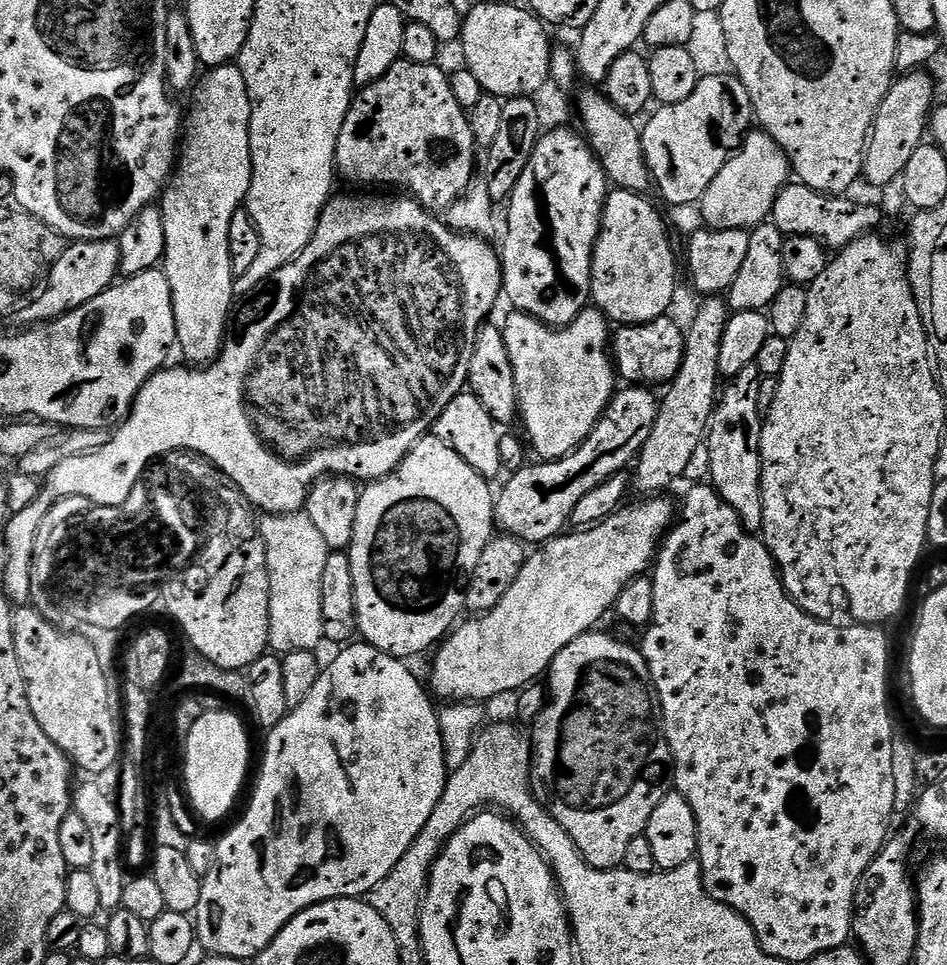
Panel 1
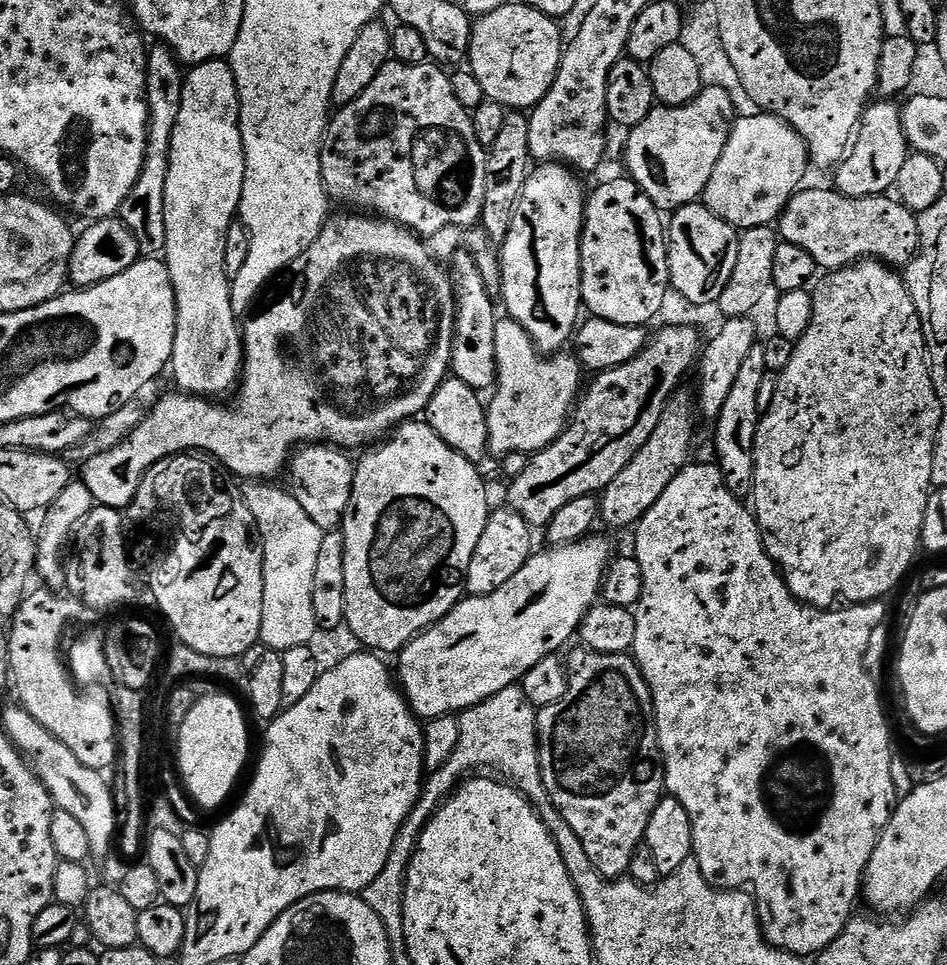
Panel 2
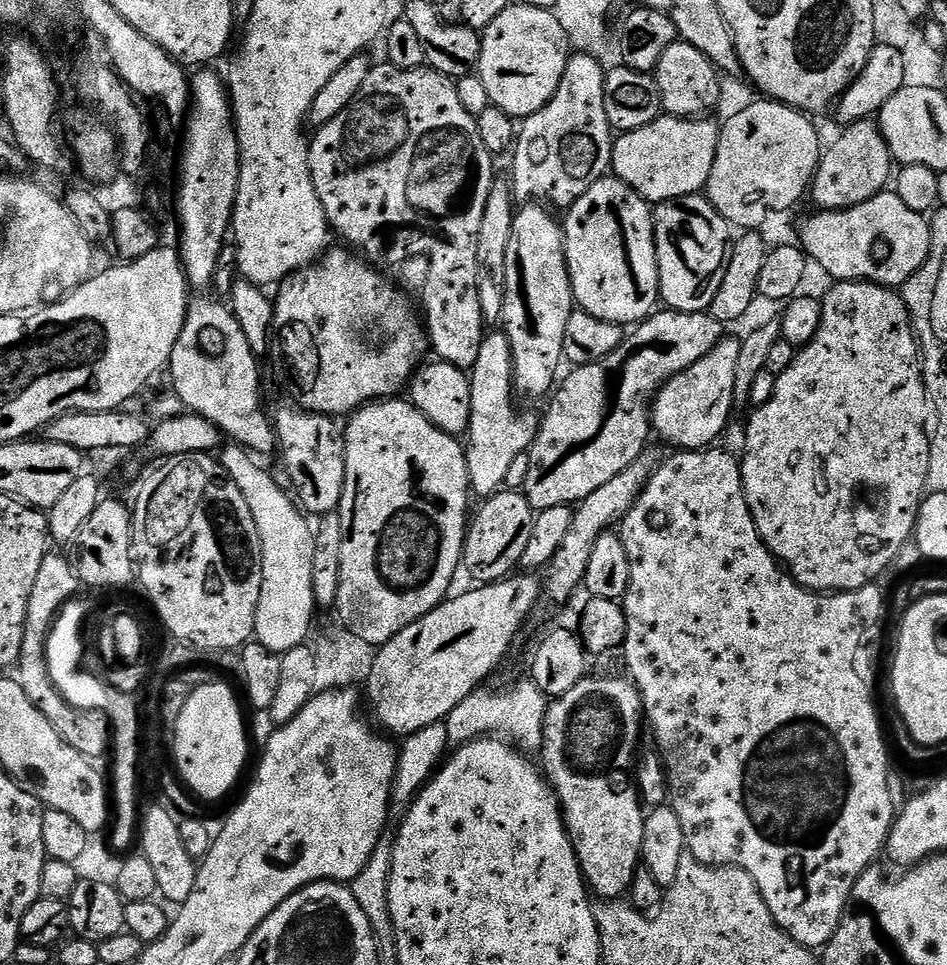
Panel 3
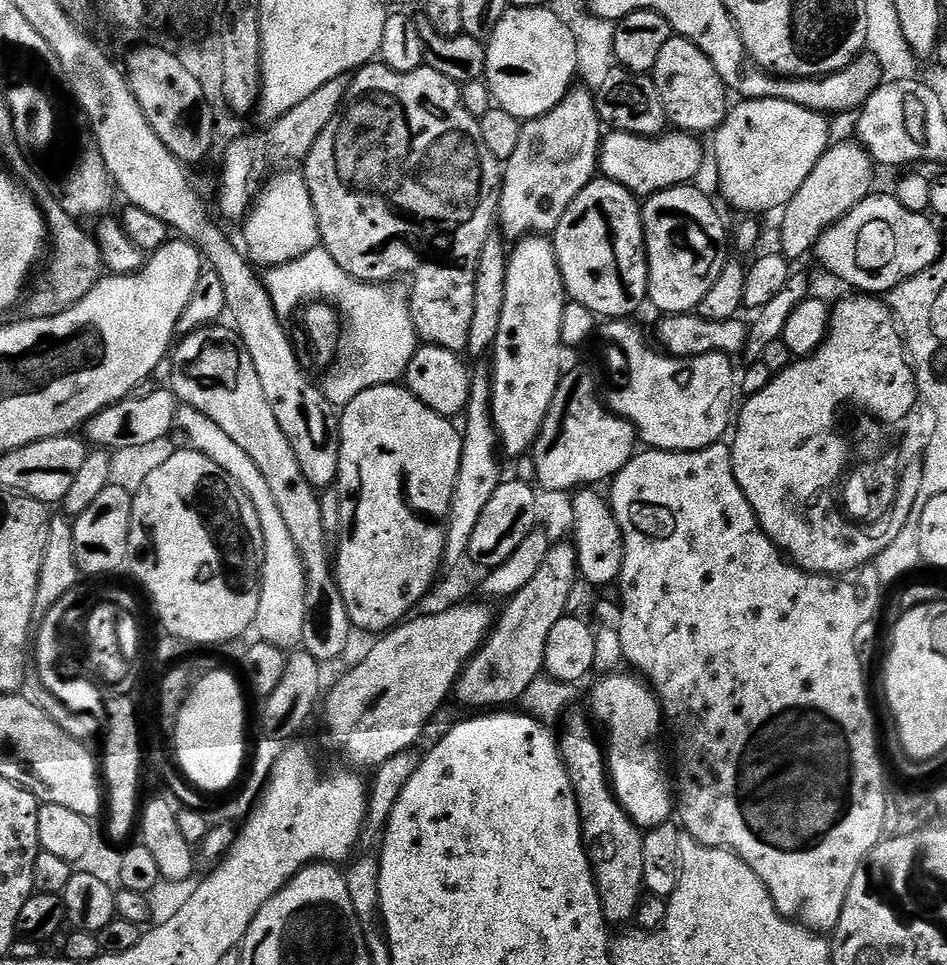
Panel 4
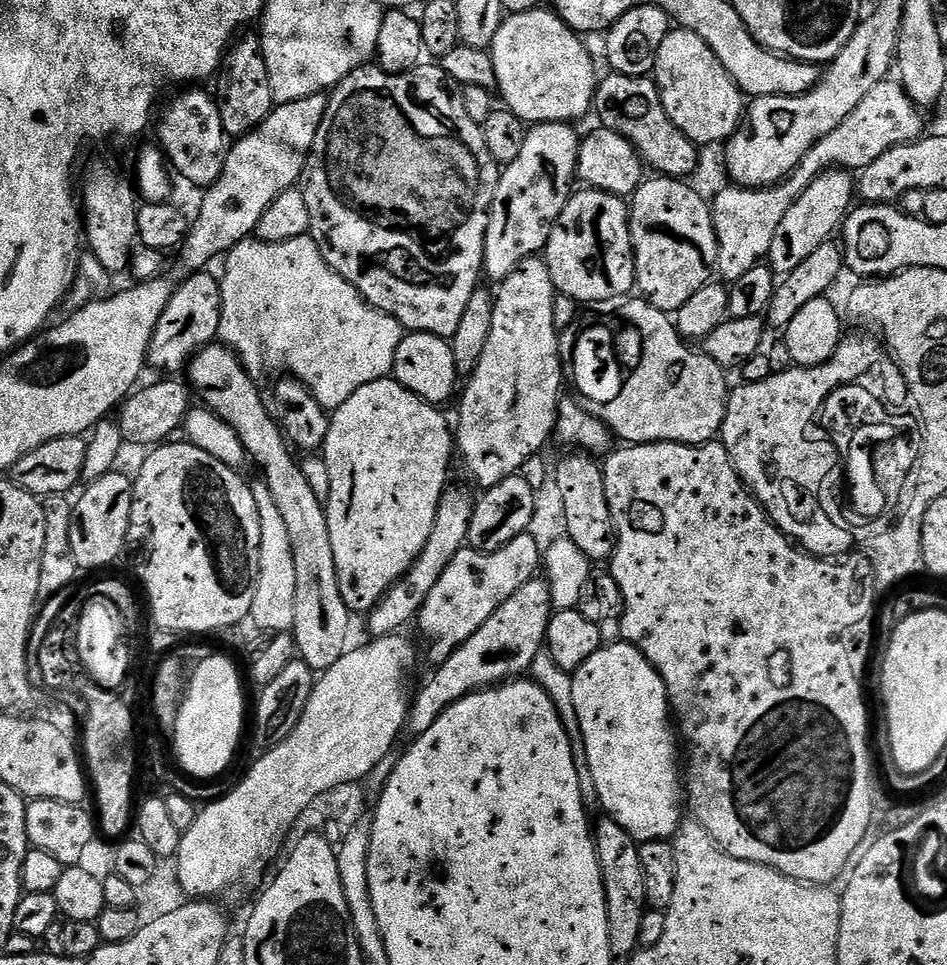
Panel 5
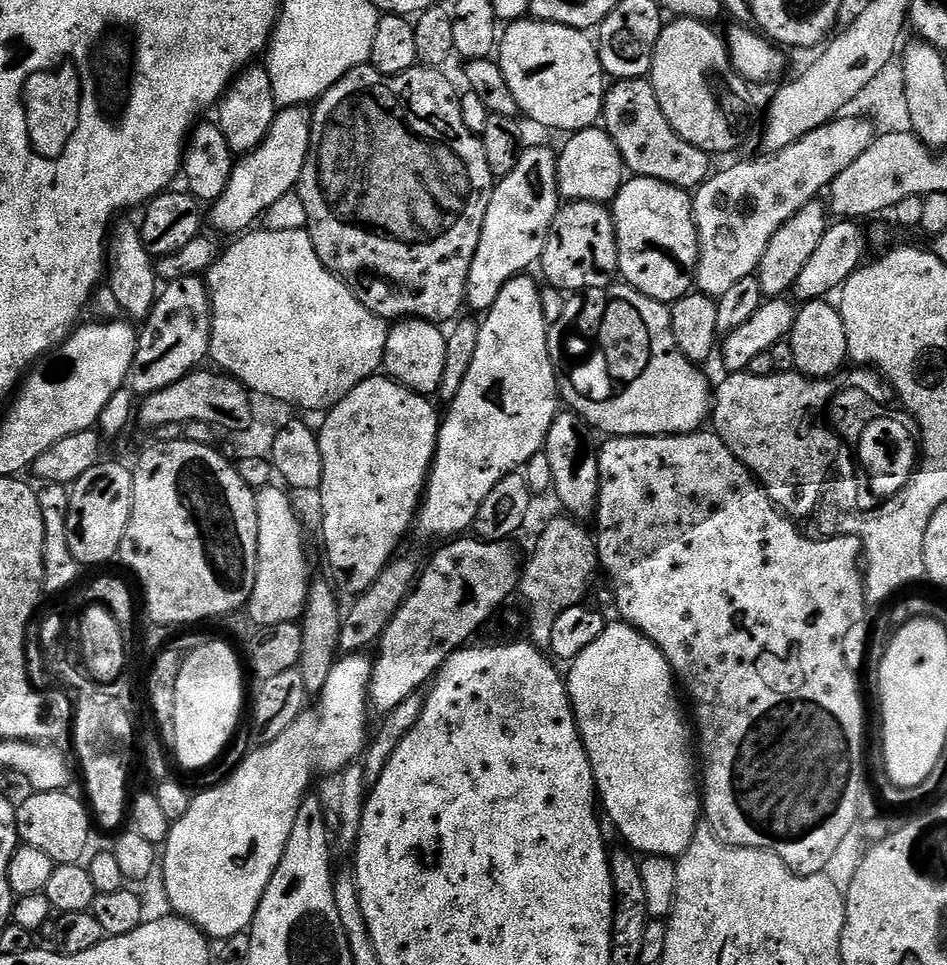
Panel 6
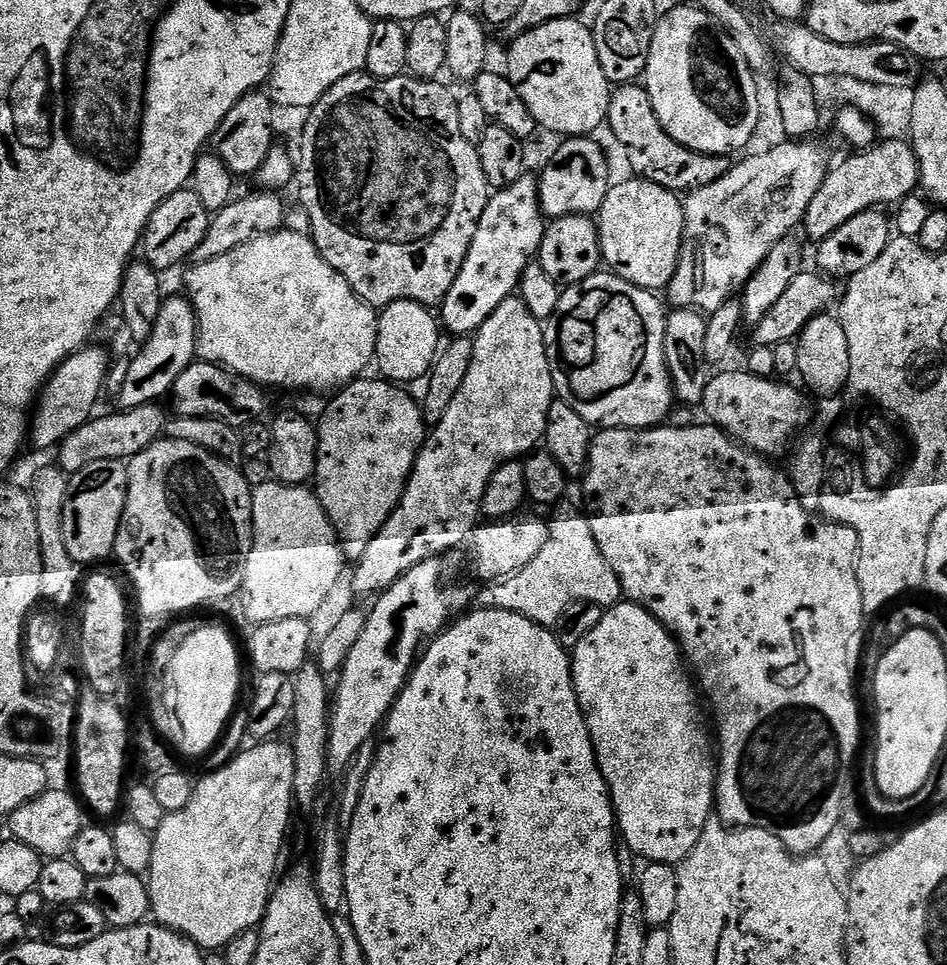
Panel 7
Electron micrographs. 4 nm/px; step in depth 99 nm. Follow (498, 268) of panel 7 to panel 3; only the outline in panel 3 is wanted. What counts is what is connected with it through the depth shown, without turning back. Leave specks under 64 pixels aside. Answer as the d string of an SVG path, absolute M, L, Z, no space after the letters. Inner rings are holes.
M583 54L569 55L566 74L562 74L562 82L558 90L554 90L554 98L550 98L550 102L546 102L542 110L523 117L514 151L510 156L510 179L517 201L543 202L553 209L567 210L578 198L582 198L582 194L586 194L586 190L590 190L590 186L594 186L594 182L609 175L614 130L610 126L610 118L606 118L605 75L605 68L594 57Z

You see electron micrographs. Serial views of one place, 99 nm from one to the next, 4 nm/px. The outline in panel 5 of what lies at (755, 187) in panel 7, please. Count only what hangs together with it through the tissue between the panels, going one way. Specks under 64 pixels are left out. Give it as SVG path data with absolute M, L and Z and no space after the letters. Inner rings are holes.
M892 78L886 79L878 86L874 86L874 90L870 90L870 94L866 94L866 98L862 98L862 102L858 102L858 106L854 106L854 110L850 110L850 114L846 114L846 118L842 118L842 122L838 122L838 126L834 126L834 130L830 130L830 134L826 134L826 138L819 140L808 151L806 158L802 158L802 162L798 162L798 166L785 180L781 180L778 184L772 184L768 188L724 187L710 201L712 221L718 238L716 268L719 275L721 272L725 276L723 279L728 282L737 280L742 278L742 274L746 274L746 270L750 270L767 257L770 242L774 242L774 230L778 230L782 218L786 218L786 210L790 210L792 203L802 195L806 186L810 186L810 182L814 182L816 176L822 175L829 168L862 170L866 166L870 166L870 162L882 158L882 154L886 154L886 150L894 150L894 146L902 146L912 140L921 139L925 135L926 124L924 128L924 120L920 116L923 116L921 109L917 108L916 104L908 97L904 85Z

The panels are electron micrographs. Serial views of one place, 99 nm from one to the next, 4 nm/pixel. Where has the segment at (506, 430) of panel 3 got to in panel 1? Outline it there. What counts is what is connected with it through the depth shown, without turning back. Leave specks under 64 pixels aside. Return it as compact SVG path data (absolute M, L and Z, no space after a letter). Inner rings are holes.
M589 306L585 308L583 312L580 312L578 314L578 318L574 318L574 322L570 322L567 326L565 326L565 328L551 328L550 325L543 324L543 322L541 322L540 320L536 320L535 318L533 318L533 316L527 316L527 314L525 314L524 312L512 310L509 311L509 313L510 313L509 316L506 317L505 320L502 320L502 331L504 334L504 341L506 342L506 350L510 354L510 366L514 366L514 382L518 386L518 402L520 403L520 415L518 417L518 420L521 425L524 423L525 433L523 432L523 435L526 437L526 440L527 440L526 435L528 435L529 441L527 440L527 443L530 445L530 448L531 448L530 443L532 443L532 448L534 451L537 452L538 455L540 455L537 457L539 457L541 461L560 460L563 456L568 456L571 454L571 452L576 451L576 447L578 447L580 443L583 440L585 440L585 438L587 438L587 436L590 435L590 433L596 428L596 423L600 421L600 419L602 418L602 414L604 413L604 411L608 409L608 403L611 402L612 397L615 396L618 391L618 373L616 371L616 366L612 359L612 353L610 351L610 328L608 332L608 327L610 327L610 321L608 317L605 316L604 313L601 312L600 309L595 306Z

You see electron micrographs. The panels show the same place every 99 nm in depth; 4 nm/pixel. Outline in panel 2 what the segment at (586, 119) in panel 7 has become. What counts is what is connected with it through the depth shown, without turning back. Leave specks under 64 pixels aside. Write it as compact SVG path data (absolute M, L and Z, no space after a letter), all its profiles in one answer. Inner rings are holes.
M509 2L502 6L502 10L494 10L494 14L486 14L473 23L467 63L474 78L482 82L482 90L487 99L498 102L505 110L531 110L551 90L565 47L566 40L562 35L561 25L553 17L542 14L523 2Z

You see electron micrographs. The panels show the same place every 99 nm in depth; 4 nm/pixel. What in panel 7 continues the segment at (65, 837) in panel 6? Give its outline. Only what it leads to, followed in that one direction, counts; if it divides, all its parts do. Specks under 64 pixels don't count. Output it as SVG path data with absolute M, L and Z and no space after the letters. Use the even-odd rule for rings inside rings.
M56 786L49 787L38 798L18 806L11 816L7 817L6 824L11 839L30 846L44 860L63 860L71 857L74 842L78 842L78 834L86 827L84 820L85 805L75 791L63 792Z

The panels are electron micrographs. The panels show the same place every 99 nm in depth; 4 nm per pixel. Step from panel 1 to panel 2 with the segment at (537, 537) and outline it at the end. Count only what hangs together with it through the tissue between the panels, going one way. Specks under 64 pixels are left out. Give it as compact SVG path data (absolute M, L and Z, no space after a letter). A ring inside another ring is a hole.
M690 325L657 327L655 331L656 333L654 331L651 333L650 339L648 343L645 344L644 349L630 362L626 362L622 366L612 368L608 372L601 372L591 377L592 385L590 385L589 388L587 385L586 391L581 395L580 399L576 401L575 409L570 416L571 423L565 428L564 433L557 438L553 444L535 453L535 455L529 459L526 470L522 470L522 474L518 474L518 478L507 485L509 487L508 500L506 500L507 507L517 512L526 523L532 525L533 529L540 530L547 526L550 522L550 518L554 518L554 514L558 514L558 510L562 510L562 506L566 506L566 502L574 502L574 498L599 494L603 492L604 487L610 482L614 482L614 478L618 478L618 474L622 474L622 470L630 462L630 458L634 458L634 454L638 454L638 450L642 450L642 446L646 446L646 438L650 438L650 434L654 434L654 426L658 426L658 418L662 418L662 410L667 406L672 393L677 391L679 384L676 383L678 383L691 368L693 371L694 365L699 361L702 355L702 332L698 328L692 328Z

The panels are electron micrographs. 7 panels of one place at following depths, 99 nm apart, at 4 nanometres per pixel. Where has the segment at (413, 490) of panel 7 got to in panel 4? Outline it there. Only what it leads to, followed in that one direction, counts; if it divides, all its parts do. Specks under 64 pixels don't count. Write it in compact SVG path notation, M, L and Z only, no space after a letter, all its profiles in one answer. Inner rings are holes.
M537 234L515 241L508 257L502 322L498 325L498 338L490 353L492 424L505 457L519 458L535 445L554 402L562 375L560 339L565 303L564 279L558 270L558 258L551 239Z

